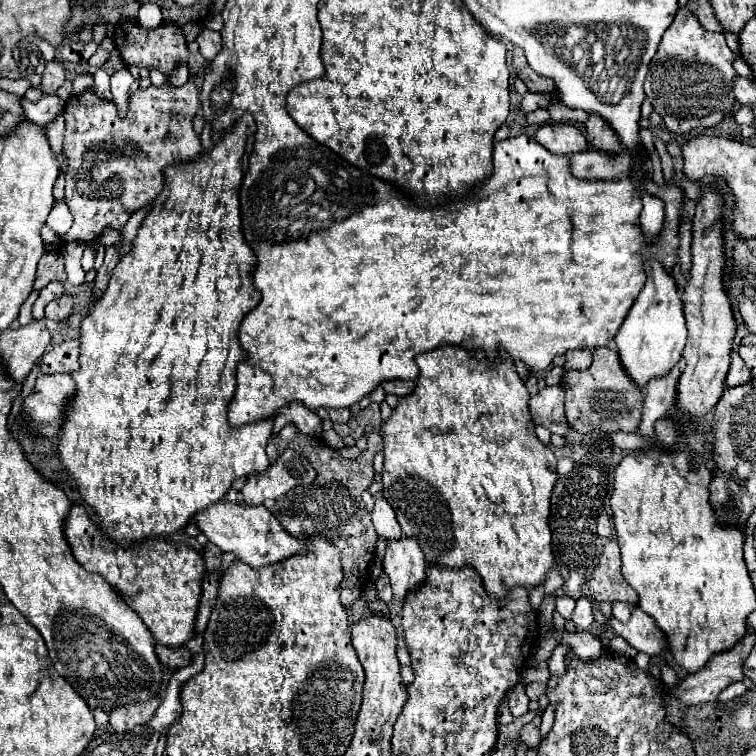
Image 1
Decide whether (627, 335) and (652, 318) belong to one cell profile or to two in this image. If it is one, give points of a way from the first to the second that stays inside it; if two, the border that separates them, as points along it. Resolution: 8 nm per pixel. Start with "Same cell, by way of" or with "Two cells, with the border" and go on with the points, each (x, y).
Same cell, by way of (640, 327)

